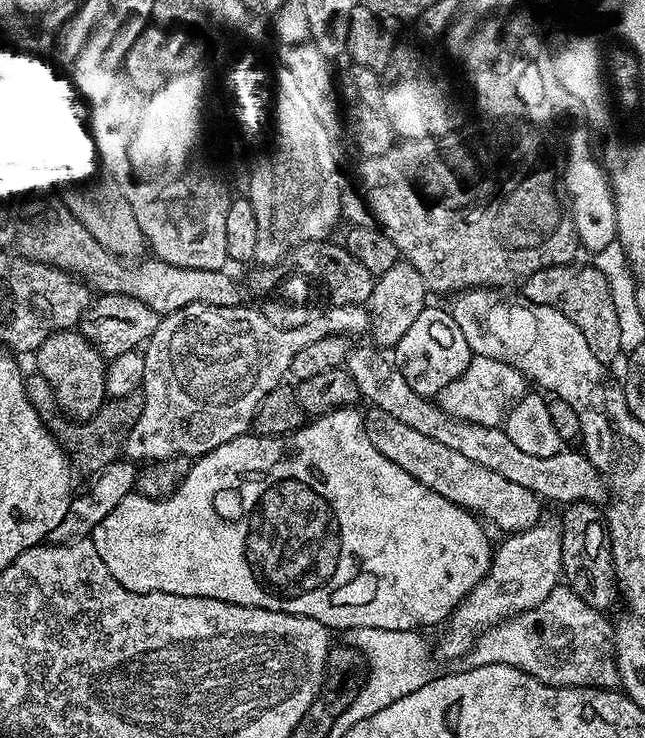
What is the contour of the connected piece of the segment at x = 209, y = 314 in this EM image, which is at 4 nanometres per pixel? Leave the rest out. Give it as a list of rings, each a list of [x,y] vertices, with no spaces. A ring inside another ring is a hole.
[[[191,303],[190,306],[183,307],[182,310],[174,311],[163,315],[159,325],[155,328],[154,334],[148,340],[144,353],[144,370],[145,375],[142,385],[144,394],[144,405],[142,406],[142,418],[138,418],[138,422],[134,422],[134,430],[130,430],[130,434],[124,443],[123,455],[133,462],[151,462],[153,460],[165,460],[171,456],[191,456],[199,458],[205,456],[210,450],[218,450],[218,446],[222,446],[226,442],[230,442],[234,438],[245,435],[251,429],[252,420],[256,416],[258,406],[262,402],[262,398],[266,398],[266,394],[270,394],[270,390],[281,387],[283,376],[287,377],[290,373],[290,362],[294,362],[294,354],[298,354],[298,350],[302,350],[310,342],[310,338],[319,338],[321,336],[343,336],[345,338],[353,338],[352,336],[360,336],[369,331],[370,313],[367,307],[359,304],[351,304],[350,306],[327,306],[328,308],[320,311],[318,314],[311,313],[304,325],[291,330],[283,330],[283,328],[275,327],[265,319],[264,315],[257,307],[246,307],[246,304],[239,304],[234,307],[222,306],[206,306],[205,303]]]

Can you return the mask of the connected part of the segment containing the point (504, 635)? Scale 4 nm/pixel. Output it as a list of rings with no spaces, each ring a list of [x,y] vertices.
[[[558,586],[536,608],[529,612],[519,612],[516,616],[505,618],[501,624],[485,628],[475,637],[470,649],[471,663],[505,664],[514,666],[544,684],[552,684],[556,688],[607,688],[615,689],[620,683],[618,666],[616,665],[616,645],[614,628],[603,611],[592,608],[573,588]]]

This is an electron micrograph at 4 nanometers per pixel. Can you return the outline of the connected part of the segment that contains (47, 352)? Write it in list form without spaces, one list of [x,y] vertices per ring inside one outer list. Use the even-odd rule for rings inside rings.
[[[69,330],[66,332],[53,332],[42,346],[36,349],[34,353],[36,365],[35,371],[50,382],[50,390],[54,390],[54,398],[58,400],[58,406],[63,410],[64,415],[70,420],[93,420],[100,413],[100,408],[106,403],[108,391],[106,390],[106,370],[108,365],[106,357],[93,346],[90,341],[78,330]]]

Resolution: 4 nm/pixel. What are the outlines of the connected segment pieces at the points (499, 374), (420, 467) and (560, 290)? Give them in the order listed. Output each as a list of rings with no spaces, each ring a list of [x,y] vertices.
[[[473,356],[468,368],[450,386],[440,391],[438,403],[440,409],[458,420],[465,420],[478,426],[499,428],[504,423],[508,409],[525,396],[530,384],[519,368],[506,362],[498,362],[498,358],[482,358]]]
[[[377,408],[367,413],[364,425],[378,454],[386,454],[394,466],[402,466],[402,470],[418,478],[422,486],[442,494],[442,498],[483,518],[489,525],[492,523],[494,527],[501,528],[501,533],[521,532],[540,523],[542,501],[539,496],[526,490],[526,486],[518,486],[518,482],[510,482],[502,478],[502,474],[494,474],[494,470],[486,470],[486,466],[470,462],[470,458],[458,454],[458,450],[450,450],[450,446],[442,446],[442,442],[434,442],[434,438],[418,434],[414,426],[406,426],[406,422],[398,422],[398,418]]]
[[[575,263],[559,264],[530,274],[530,278],[526,278],[522,285],[523,299],[527,303],[550,306],[566,314],[566,318],[570,318],[570,322],[582,330],[594,358],[598,358],[598,362],[605,366],[611,365],[611,360],[621,359],[622,337],[618,313],[614,310],[614,298],[610,298],[610,286],[597,268],[576,267]]]

